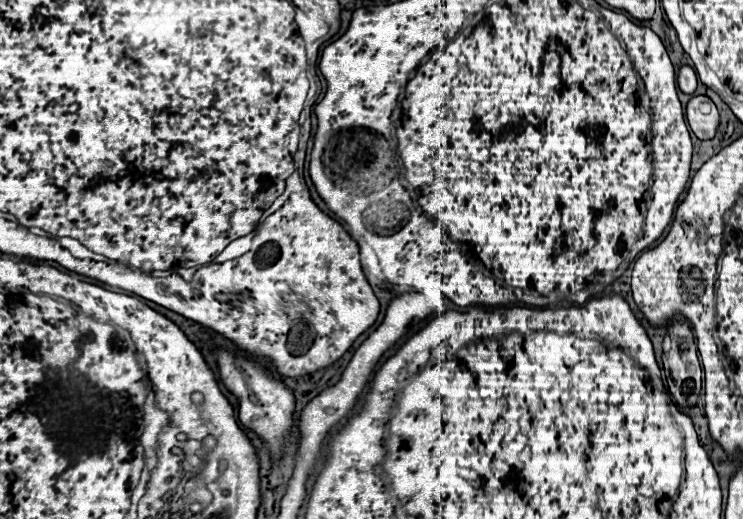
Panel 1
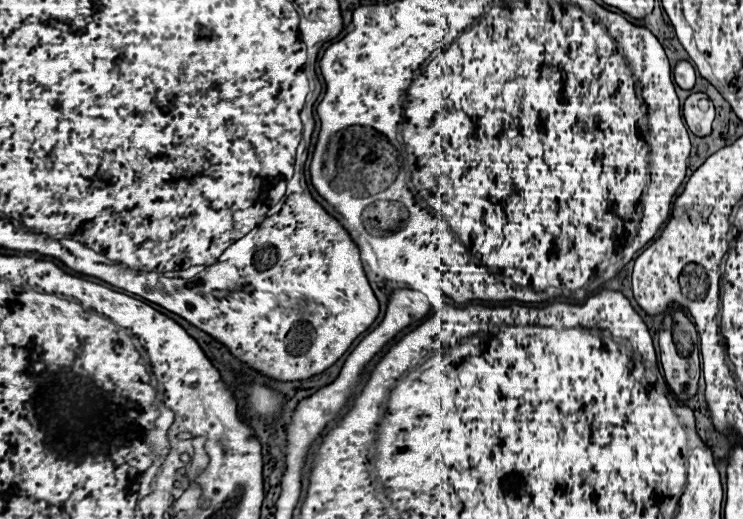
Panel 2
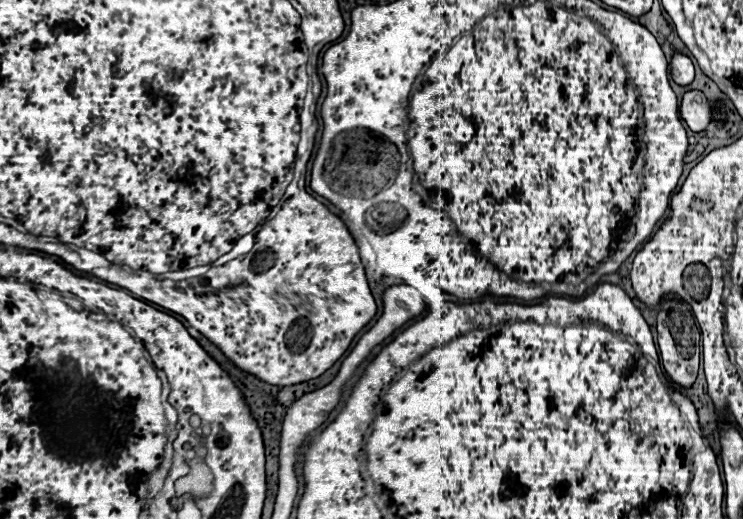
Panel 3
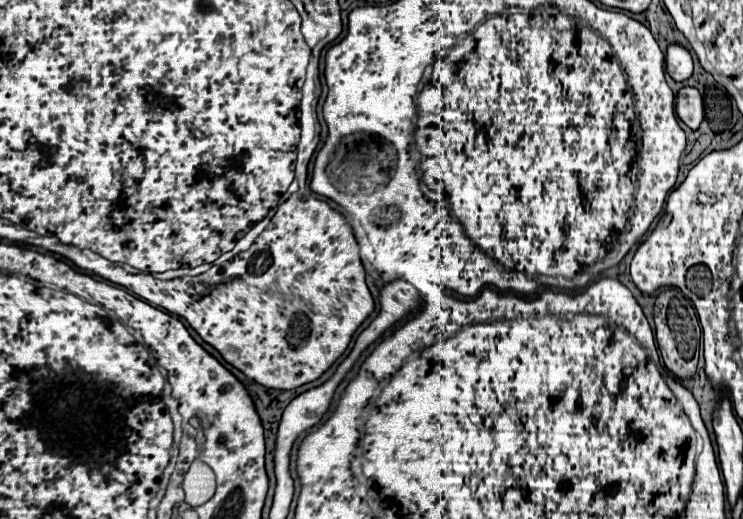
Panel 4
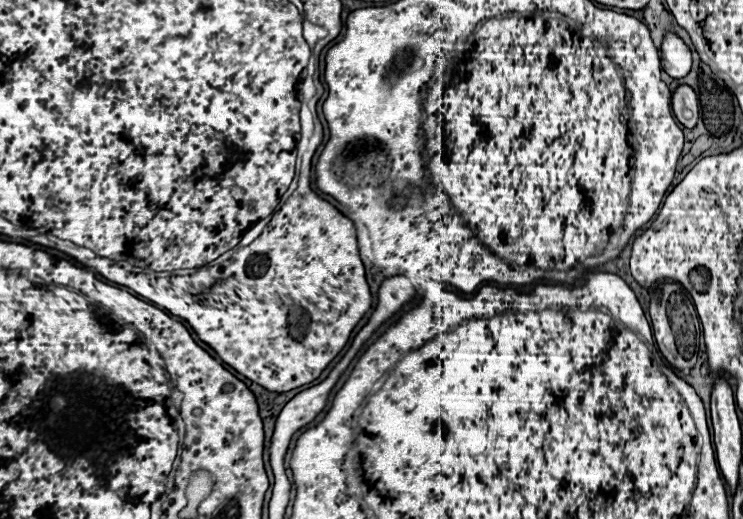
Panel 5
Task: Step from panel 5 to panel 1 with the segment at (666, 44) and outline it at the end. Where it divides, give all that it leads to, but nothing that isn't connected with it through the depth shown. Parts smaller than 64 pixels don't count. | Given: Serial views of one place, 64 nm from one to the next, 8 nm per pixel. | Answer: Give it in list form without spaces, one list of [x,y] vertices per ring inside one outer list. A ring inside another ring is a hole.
[[[682,66],[680,72],[678,72],[678,86],[680,86],[680,90],[682,90],[684,94],[694,94],[696,84],[698,84],[696,72],[694,72],[690,66]]]

